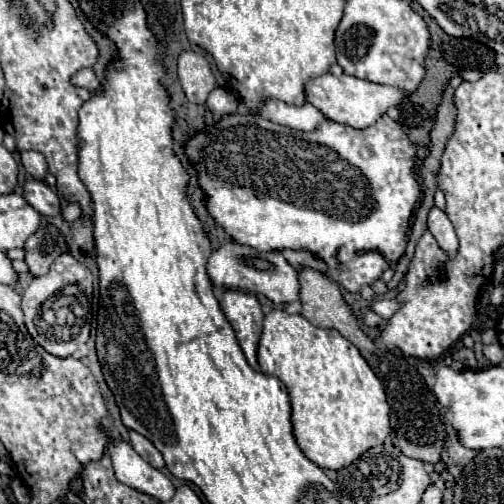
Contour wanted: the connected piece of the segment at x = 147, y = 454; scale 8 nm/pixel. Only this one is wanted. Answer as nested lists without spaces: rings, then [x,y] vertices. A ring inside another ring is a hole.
[[[129,429],[129,439],[131,439],[133,449],[135,449],[147,463],[151,463],[151,465],[157,467],[157,469],[161,469],[161,467],[165,465],[161,453],[153,447],[153,443],[151,443],[149,439],[145,439],[143,435],[139,435],[139,433],[133,431],[133,429]]]

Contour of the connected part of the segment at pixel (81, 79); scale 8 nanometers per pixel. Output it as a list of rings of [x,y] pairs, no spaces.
[[[89,67],[89,69],[81,69],[79,73],[75,73],[73,83],[79,85],[79,87],[85,87],[85,89],[97,89],[97,87],[101,85],[101,79],[99,79],[97,73]]]

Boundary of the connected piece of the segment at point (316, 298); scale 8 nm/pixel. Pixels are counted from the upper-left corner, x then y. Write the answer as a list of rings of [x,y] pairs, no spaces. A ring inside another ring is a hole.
[[[301,267],[299,269],[299,301],[303,305],[301,315],[315,323],[317,327],[325,329],[337,329],[345,339],[351,339],[355,335],[357,319],[343,301],[343,295],[325,273],[311,269],[311,267]]]

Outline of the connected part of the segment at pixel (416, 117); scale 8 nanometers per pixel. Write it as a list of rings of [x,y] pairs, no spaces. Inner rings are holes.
[[[425,11],[421,13],[421,17],[425,19],[429,31],[431,31],[431,47],[429,47],[429,57],[425,61],[425,77],[421,81],[421,85],[417,87],[417,91],[409,93],[405,97],[405,101],[401,103],[399,111],[403,115],[403,131],[407,127],[407,137],[411,139],[411,143],[415,145],[421,145],[421,147],[427,147],[429,145],[429,131],[431,131],[431,123],[435,121],[435,111],[437,111],[437,105],[441,101],[441,95],[443,95],[443,89],[447,87],[449,79],[453,77],[453,73],[459,73],[463,69],[479,69],[479,71],[489,71],[493,69],[493,57],[495,53],[475,41],[475,39],[459,39],[459,37],[451,37],[445,39],[447,35],[443,33],[443,29],[435,23],[435,19],[431,19]],[[443,53],[443,55],[441,55]]]

